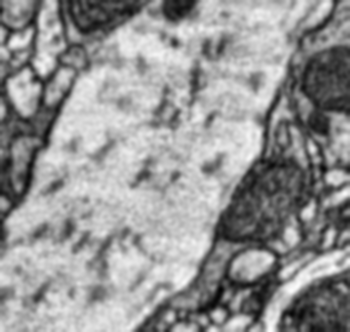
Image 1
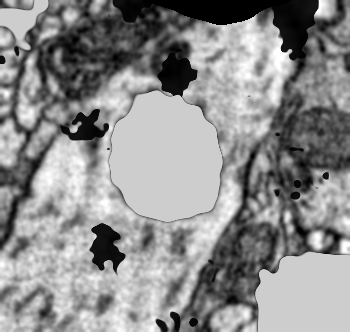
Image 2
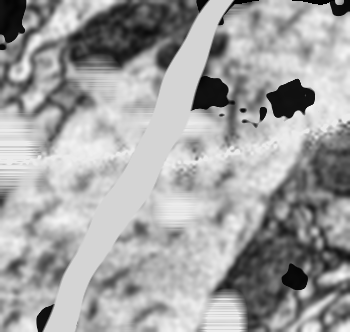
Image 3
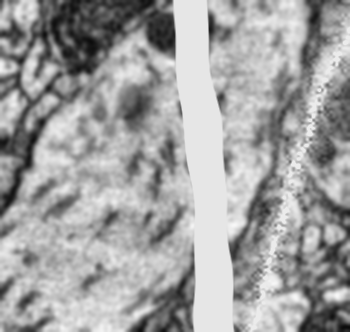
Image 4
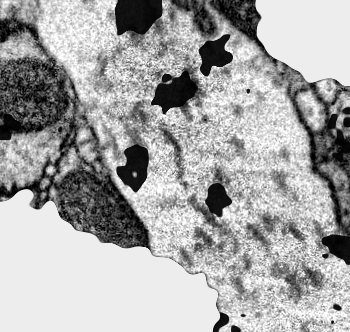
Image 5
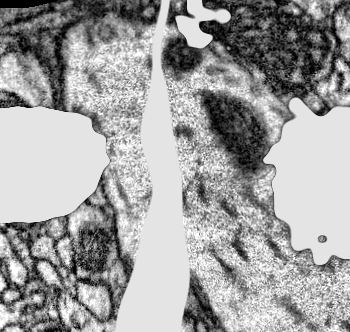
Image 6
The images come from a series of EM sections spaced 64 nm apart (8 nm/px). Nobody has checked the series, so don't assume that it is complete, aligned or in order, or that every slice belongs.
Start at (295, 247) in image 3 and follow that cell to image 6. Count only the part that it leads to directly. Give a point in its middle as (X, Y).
(95, 254)

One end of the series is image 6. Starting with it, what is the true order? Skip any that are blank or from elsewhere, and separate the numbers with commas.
6, 4, 2, 1, 3, 5

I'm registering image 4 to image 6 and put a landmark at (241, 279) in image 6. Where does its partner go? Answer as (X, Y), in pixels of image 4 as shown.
(134, 260)

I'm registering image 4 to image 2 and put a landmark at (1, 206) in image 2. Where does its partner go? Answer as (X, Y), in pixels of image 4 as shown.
(2, 176)

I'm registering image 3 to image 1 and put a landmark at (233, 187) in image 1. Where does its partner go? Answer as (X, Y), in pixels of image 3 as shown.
(231, 260)

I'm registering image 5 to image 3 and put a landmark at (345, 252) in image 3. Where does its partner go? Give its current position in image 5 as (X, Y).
(19, 183)

